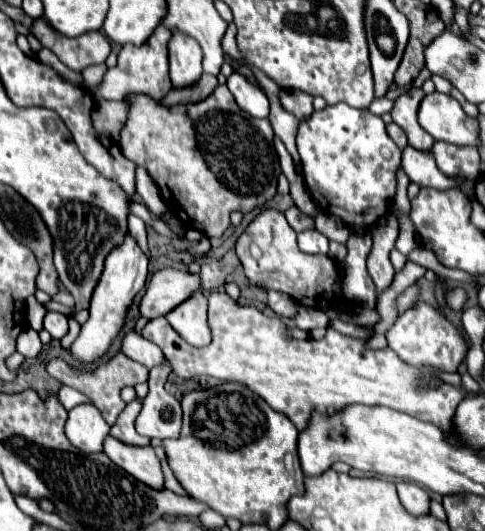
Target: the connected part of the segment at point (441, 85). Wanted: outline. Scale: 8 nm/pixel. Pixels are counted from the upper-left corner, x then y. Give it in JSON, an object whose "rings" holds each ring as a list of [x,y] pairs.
{"rings":[[[432,76],[432,82],[436,84],[436,90],[438,92],[444,92],[444,94],[450,94],[450,96],[454,96],[456,100],[458,100],[458,96],[462,96],[450,82],[446,82],[444,78],[440,78],[440,76]]]}

